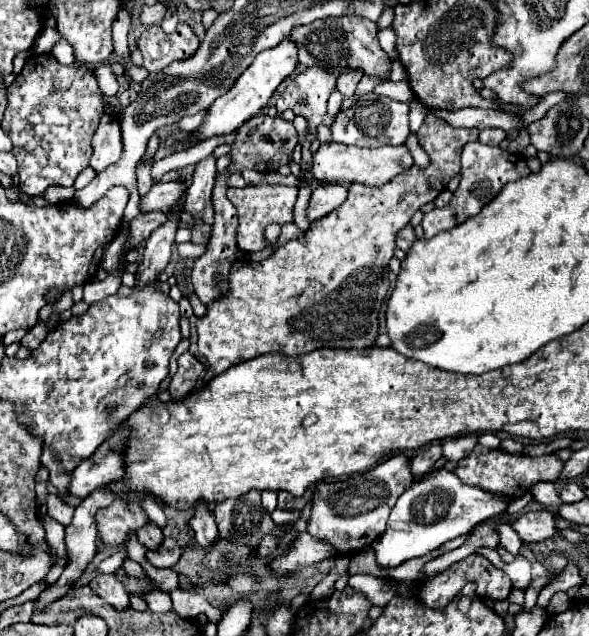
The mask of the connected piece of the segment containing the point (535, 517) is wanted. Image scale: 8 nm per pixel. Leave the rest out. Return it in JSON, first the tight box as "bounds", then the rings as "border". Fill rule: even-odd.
{"bounds":[511,510,555,544],"border":[[[535,510],[535,512],[525,512],[519,518],[513,520],[511,528],[519,534],[519,538],[525,544],[531,542],[541,542],[547,540],[555,534],[555,518],[549,510]]]}

